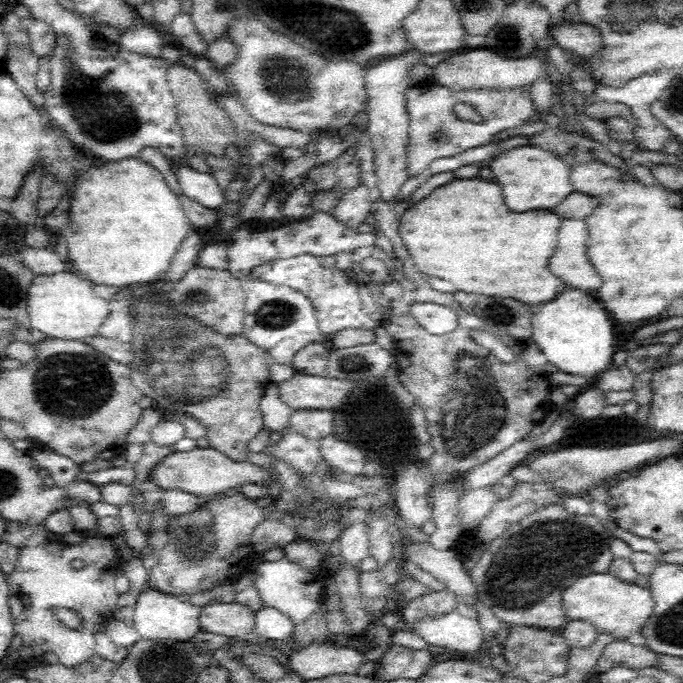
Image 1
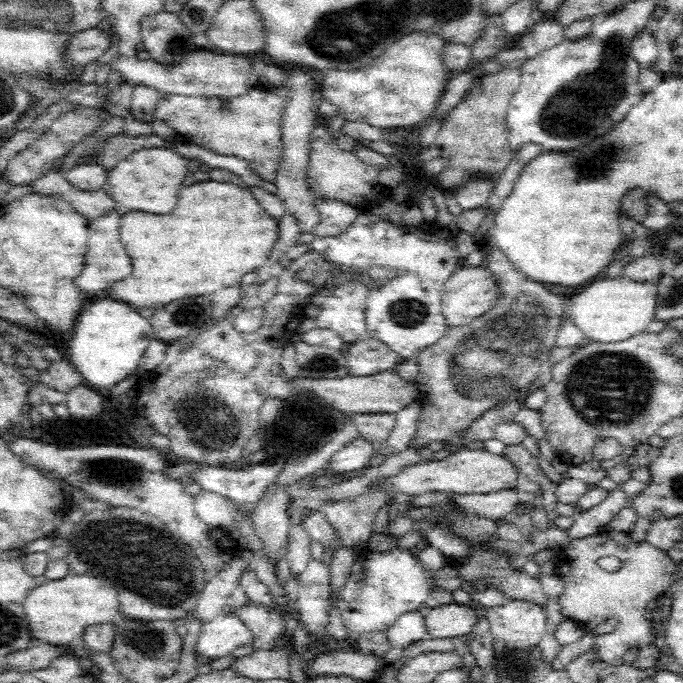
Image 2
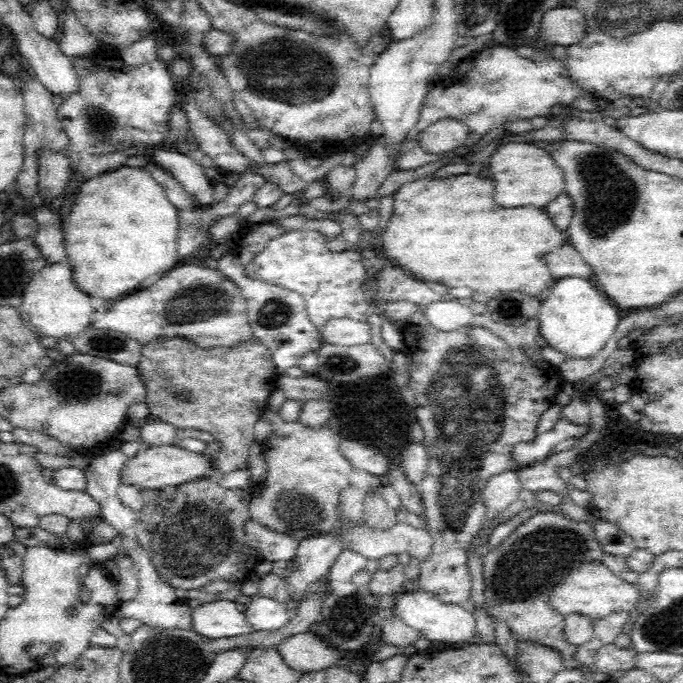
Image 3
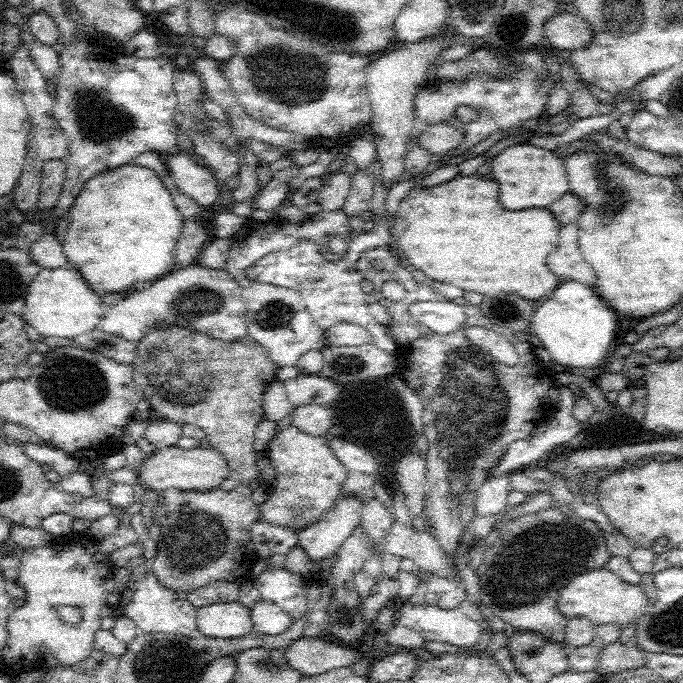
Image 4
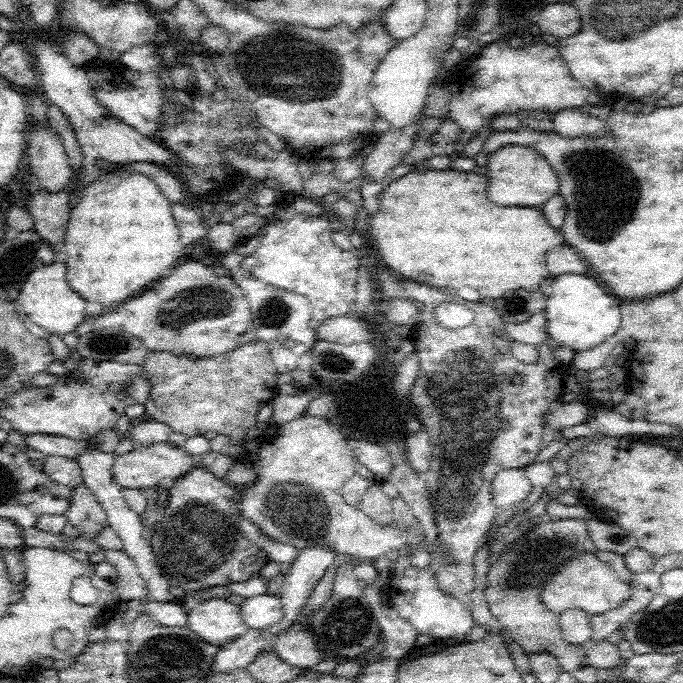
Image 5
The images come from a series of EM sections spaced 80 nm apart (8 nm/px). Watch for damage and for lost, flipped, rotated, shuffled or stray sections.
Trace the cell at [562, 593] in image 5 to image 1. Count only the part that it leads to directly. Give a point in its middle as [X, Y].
[618, 609]

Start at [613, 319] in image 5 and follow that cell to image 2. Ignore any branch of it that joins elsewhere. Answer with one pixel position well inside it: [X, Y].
[109, 339]

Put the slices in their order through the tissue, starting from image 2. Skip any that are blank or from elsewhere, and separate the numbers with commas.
2, 1, 4, 3, 5

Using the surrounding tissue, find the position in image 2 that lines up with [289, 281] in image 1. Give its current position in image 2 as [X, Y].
[393, 281]

